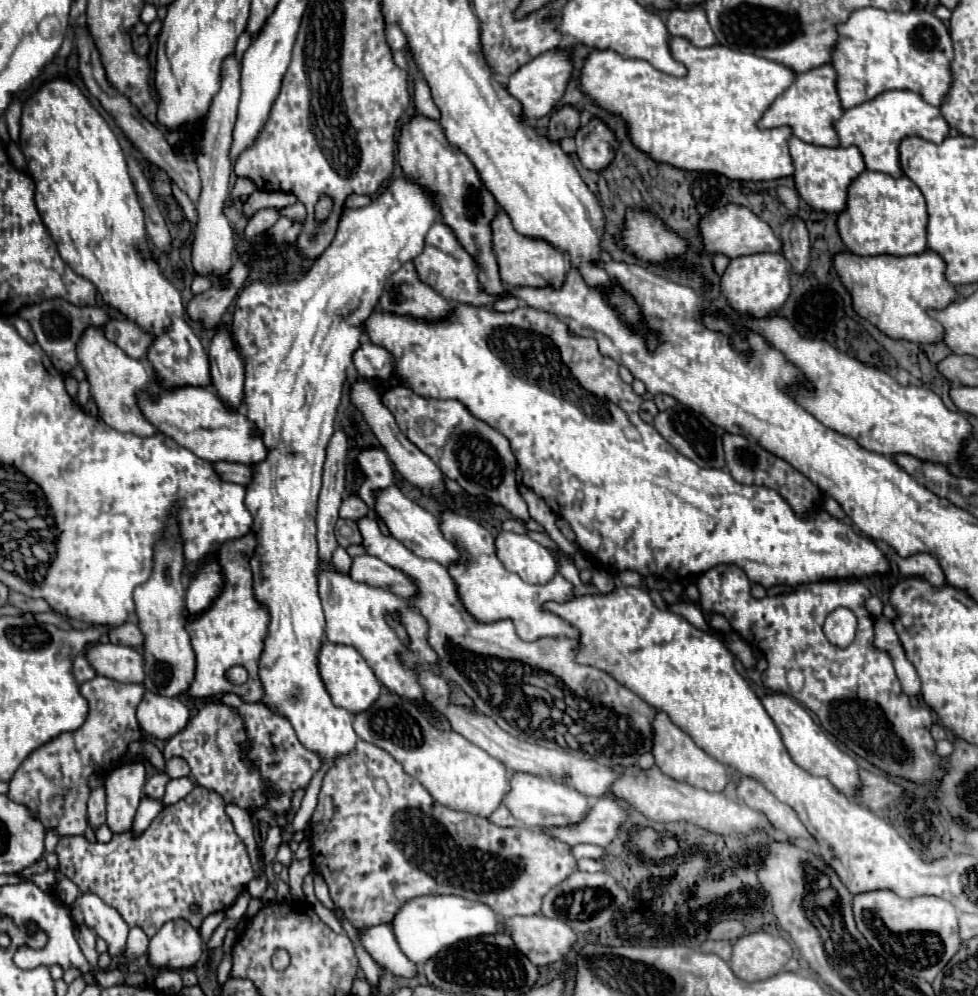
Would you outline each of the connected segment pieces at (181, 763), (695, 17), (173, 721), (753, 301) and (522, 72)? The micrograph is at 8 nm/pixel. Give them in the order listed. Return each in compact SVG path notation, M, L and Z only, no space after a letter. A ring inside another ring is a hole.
M171 758L167 760L165 772L169 778L183 778L183 776L189 776L189 764L183 758Z
M693 6L689 10L673 8L667 18L667 28L673 36L691 38L695 46L713 46L717 42L701 6Z
M147 690L137 706L137 720L147 734L159 740L169 740L187 726L189 710L177 698L151 694Z
M751 254L733 258L721 278L721 294L727 304L739 314L755 314L763 318L779 310L791 292L789 262L783 254Z
M553 48L553 50L547 50L547 52L539 54L537 58L527 62L525 66L521 66L509 78L507 90L523 104L523 116L525 118L541 118L541 116L549 114L553 110L553 106L561 100L561 96L565 94L565 88L571 80L571 74L573 74L571 50Z

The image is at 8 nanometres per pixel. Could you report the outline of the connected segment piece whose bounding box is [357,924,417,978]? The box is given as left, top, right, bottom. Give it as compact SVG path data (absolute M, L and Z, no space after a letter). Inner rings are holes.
M387 924L361 928L361 930L357 930L357 934L359 934L363 948L369 952L369 956L379 966L393 972L395 976L403 976L403 978L417 976L417 966L401 952L401 948L395 940L395 934Z

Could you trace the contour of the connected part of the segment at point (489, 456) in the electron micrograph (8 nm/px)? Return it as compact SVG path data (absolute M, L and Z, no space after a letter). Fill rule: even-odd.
M403 386L387 388L383 392L383 404L391 410L391 414L395 414L403 434L421 452L425 452L443 470L445 476L455 480L469 494L485 494L493 502L507 508L515 518L523 522L529 520L527 504L517 490L517 460L509 448L509 440L503 434L471 416L457 400L421 398Z

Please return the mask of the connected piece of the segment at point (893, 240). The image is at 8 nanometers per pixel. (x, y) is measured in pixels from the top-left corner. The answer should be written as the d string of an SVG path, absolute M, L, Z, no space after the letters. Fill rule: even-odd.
M863 172L851 186L849 186L849 200L847 208L837 218L837 228L845 246L857 256L909 256L921 254L927 250L927 204L921 190L907 178L893 178L883 172Z

